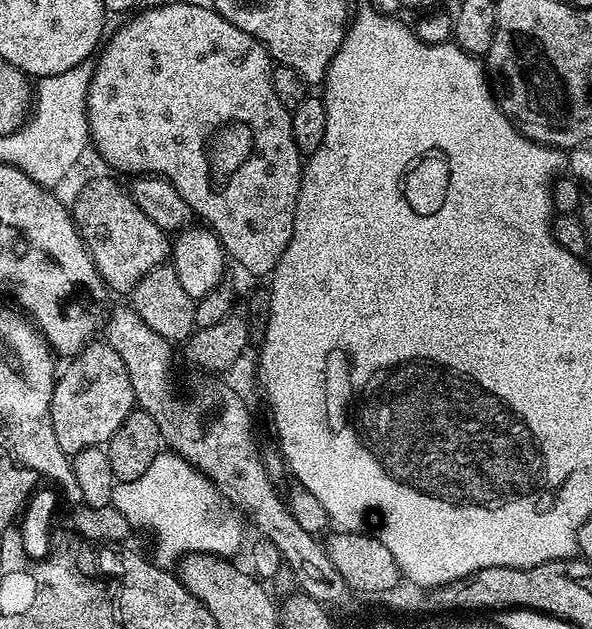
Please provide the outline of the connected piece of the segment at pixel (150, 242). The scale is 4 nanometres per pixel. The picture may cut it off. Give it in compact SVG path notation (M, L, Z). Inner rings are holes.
M93 179L77 195L77 200L71 203L73 224L76 225L93 264L97 266L97 272L101 275L102 284L113 291L132 292L139 280L147 277L151 269L162 266L171 255L171 239L143 209L139 209L136 199L128 190L125 191L113 179Z

